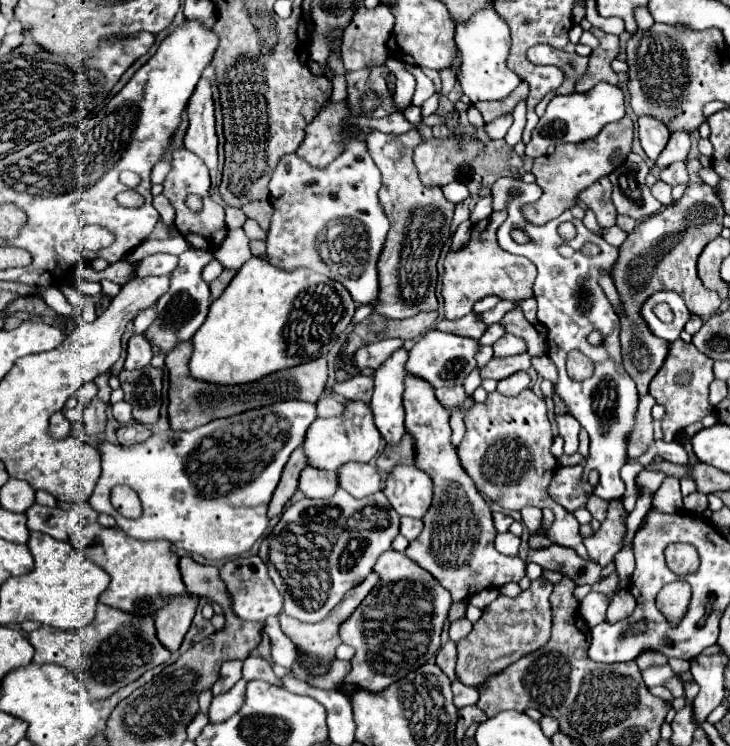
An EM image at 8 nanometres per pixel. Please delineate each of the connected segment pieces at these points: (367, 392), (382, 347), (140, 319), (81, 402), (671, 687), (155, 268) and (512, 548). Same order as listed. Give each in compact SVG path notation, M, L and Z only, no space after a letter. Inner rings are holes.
M357 374L345 382L335 382L331 386L331 392L343 400L361 400L369 402L373 394L373 378Z
M391 338L391 340L383 340L383 342L375 342L375 344L361 346L353 354L353 366L359 372L365 370L365 368L377 370L401 346L403 346L403 340L399 340L399 338Z
M149 308L147 312L139 312L139 316L133 320L135 334L143 334L151 326L153 320L155 320L155 310L153 308Z
M85 383L76 393L78 406L83 409L95 397L96 394L97 386L95 383Z
M673 676L671 680L667 680L665 684L663 684L671 694L673 694L673 698L685 698L685 690L683 690L683 682L677 678L677 676Z
M153 254L147 256L143 260L139 260L133 270L135 270L135 278L147 278L147 276L163 276L163 274L171 274L177 266L177 256L171 254Z
M509 531L497 533L495 538L495 548L503 554L517 554L517 550L519 550L519 538L513 536Z

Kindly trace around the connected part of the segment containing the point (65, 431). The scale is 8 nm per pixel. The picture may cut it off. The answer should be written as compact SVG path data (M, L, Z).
M55 412L51 418L49 418L49 434L53 438L67 438L71 432L71 422L65 420L59 412Z

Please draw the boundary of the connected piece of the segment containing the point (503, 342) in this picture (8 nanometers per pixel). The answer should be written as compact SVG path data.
M505 334L499 342L495 342L493 346L497 356L511 356L511 354L519 354L519 352L527 352L527 346L521 338L513 336L513 334Z

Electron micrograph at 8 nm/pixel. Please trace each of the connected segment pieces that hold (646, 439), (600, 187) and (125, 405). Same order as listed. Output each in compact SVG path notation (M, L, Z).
M641 398L639 402L639 424L635 424L635 432L629 440L629 458L637 460L643 452L647 452L649 444L653 442L653 418L651 408L655 398Z
M601 178L595 184L591 184L583 194L579 194L579 200L595 212L601 228L613 226L615 218L617 218L615 206L611 202L611 190L613 190L613 186L611 186L609 178Z
M121 400L121 402L113 404L111 410L113 410L113 416L115 416L121 424L129 424L129 422L133 422L133 416L131 416L131 404L129 404L129 402Z

